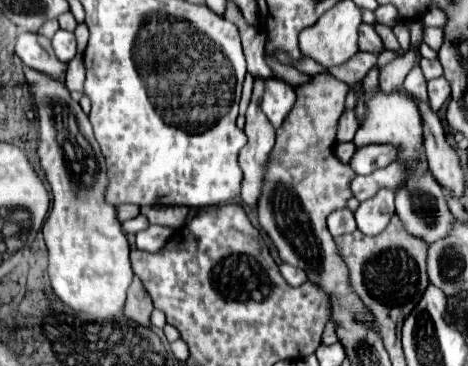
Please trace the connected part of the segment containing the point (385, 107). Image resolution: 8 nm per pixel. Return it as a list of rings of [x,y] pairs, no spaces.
[[[373,66],[361,80],[355,116],[361,124],[361,128],[353,138],[355,148],[367,144],[395,144],[401,146],[401,158],[399,158],[401,162],[411,166],[423,160],[423,128],[421,128],[421,114],[415,104],[415,98],[407,98],[403,88],[395,92],[383,92],[379,86],[379,66]]]

